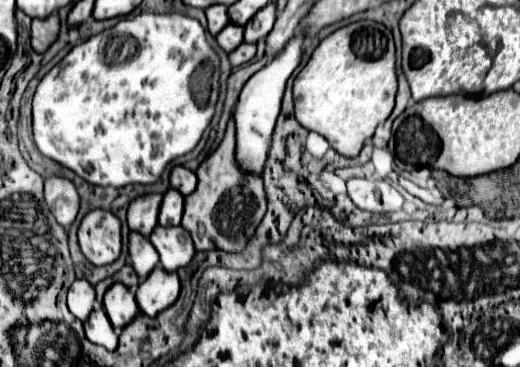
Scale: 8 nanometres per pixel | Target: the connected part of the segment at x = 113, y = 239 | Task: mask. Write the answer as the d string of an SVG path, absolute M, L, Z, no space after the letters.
M89 211L77 235L81 251L93 265L113 263L121 253L121 223L111 211Z

